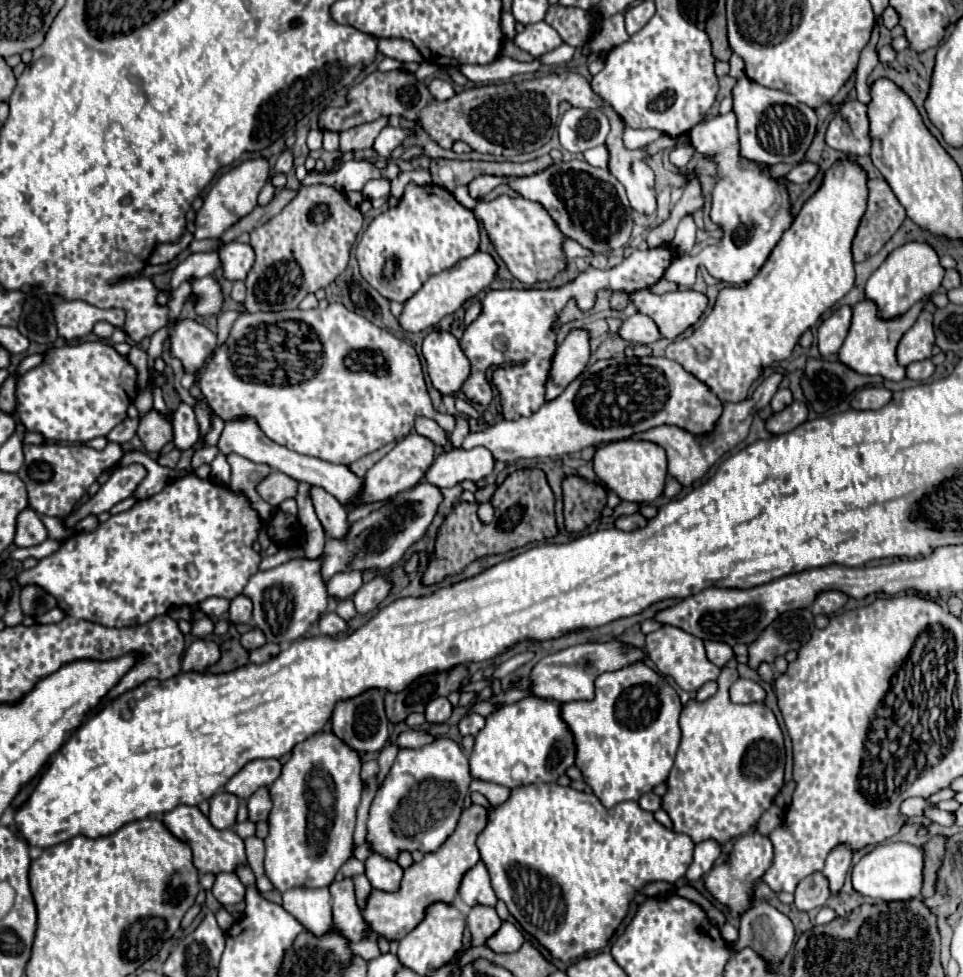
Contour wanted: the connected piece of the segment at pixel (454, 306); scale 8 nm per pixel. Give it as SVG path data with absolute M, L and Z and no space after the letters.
M478 249L478 251L476 251L474 255L470 255L468 259L462 259L462 261L456 263L454 267L450 267L450 269L446 269L446 271L442 271L442 273L430 277L430 279L422 285L422 289L420 289L412 299L408 299L408 301L404 303L404 311L402 311L402 315L398 317L402 329L416 333L416 331L424 331L424 329L428 329L428 327L438 325L438 321L440 321L442 317L456 313L468 299L476 297L482 289L486 289L486 287L494 281L496 273L498 273L498 263L496 263L496 259L494 259L490 253L484 253L484 251Z

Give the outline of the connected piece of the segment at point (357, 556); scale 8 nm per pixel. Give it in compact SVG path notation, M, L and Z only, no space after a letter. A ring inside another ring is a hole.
M418 483L416 487L398 493L388 505L378 511L372 511L368 517L358 519L350 525L350 533L344 541L328 539L324 547L324 563L322 563L322 577L328 581L334 573L340 571L366 571L366 569L388 569L404 551L416 543L428 529L434 513L440 505L440 489L430 483Z

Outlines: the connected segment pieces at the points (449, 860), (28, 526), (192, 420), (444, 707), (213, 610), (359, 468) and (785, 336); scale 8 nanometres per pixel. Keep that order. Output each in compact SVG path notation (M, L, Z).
M470 805L462 811L460 823L456 831L442 843L442 847L434 853L426 853L420 863L412 863L408 869L404 869L404 877L400 881L400 891L376 891L372 889L366 905L362 907L362 917L370 931L374 931L376 939L388 939L388 941L400 941L404 935L408 935L422 919L428 905L436 901L452 903L456 899L456 891L460 885L462 875L480 859L480 853L476 849L476 835L486 825L486 811L480 805Z
M26 507L24 511L20 511L18 519L16 519L16 539L14 543L18 547L32 547L42 543L48 537L48 531L44 527L44 523L40 521L40 517L36 515L36 511L32 511L32 507Z
M180 401L176 411L172 413L172 427L174 427L174 443L180 451L190 449L200 439L194 409L184 401Z
M432 699L432 703L428 703L428 707L424 709L426 721L428 723L444 723L452 713L452 705L450 701L444 699Z
M211 597L199 604L199 610L205 613L207 616L220 617L229 609L230 600Z
M390 443L390 445L386 445L386 447L382 447L382 449L378 449L378 451L374 451L374 453L370 453L370 455L366 455L366 457L362 457L362 459L358 459L356 463L352 463L350 465L350 469L356 473L356 475L360 475L360 477L364 477L366 475L366 471L374 465L374 463L378 463L390 449L394 447L394 443Z
M838 159L826 173L816 193L802 205L788 231L782 233L778 245L758 271L758 275L740 287L726 287L720 291L716 305L704 323L686 339L672 341L666 347L666 357L678 361L686 371L704 381L720 401L738 403L748 395L750 385L760 377L764 367L786 359L800 335L818 323L822 313L840 301L854 287L854 259L852 239L868 205L868 175L854 159Z

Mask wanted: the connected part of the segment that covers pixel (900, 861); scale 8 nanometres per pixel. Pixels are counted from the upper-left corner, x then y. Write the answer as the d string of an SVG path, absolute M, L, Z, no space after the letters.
M880 843L852 867L852 887L866 897L882 901L904 901L920 895L922 851L910 843Z

